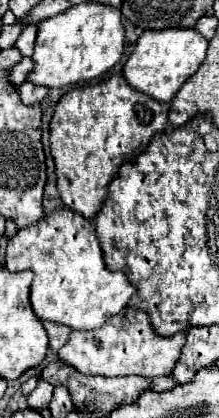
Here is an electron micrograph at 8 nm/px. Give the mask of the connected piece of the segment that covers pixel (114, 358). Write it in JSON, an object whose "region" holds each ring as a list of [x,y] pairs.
{"region":[[[124,308],[108,319],[108,323],[94,331],[72,331],[72,337],[58,351],[60,361],[72,365],[84,375],[142,375],[142,377],[166,377],[172,365],[180,357],[184,345],[184,333],[174,337],[160,337],[146,325],[146,313],[140,309]]]}

